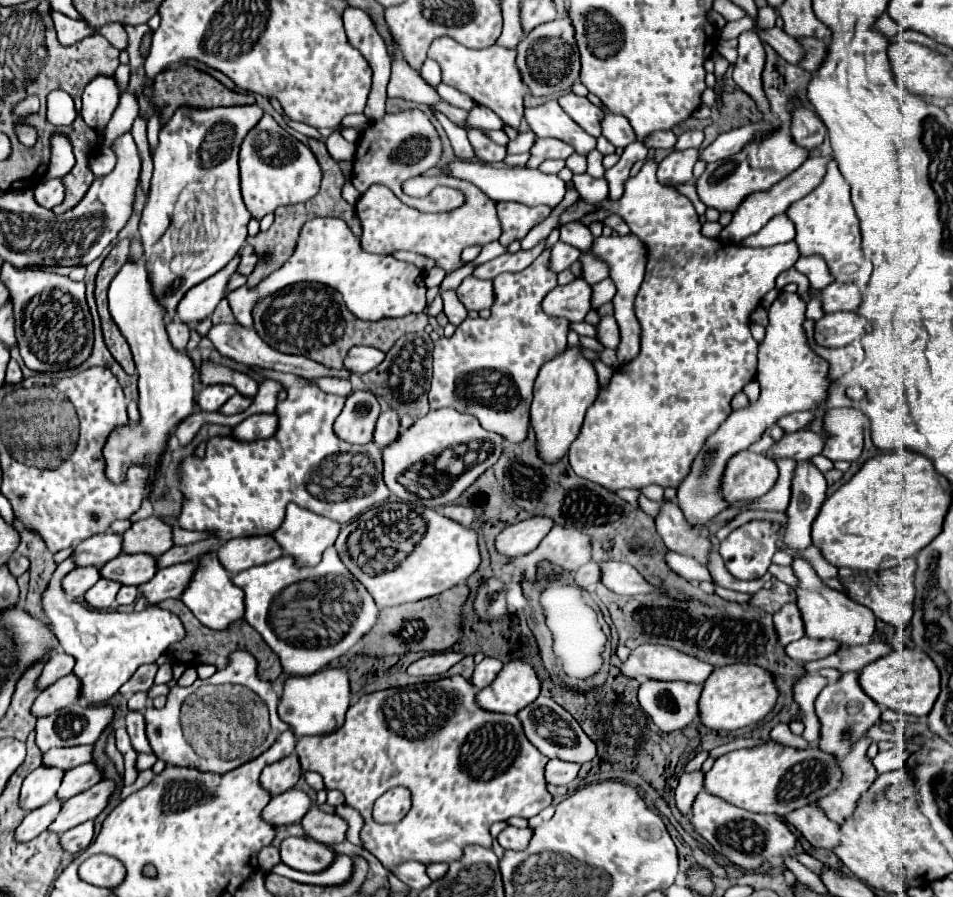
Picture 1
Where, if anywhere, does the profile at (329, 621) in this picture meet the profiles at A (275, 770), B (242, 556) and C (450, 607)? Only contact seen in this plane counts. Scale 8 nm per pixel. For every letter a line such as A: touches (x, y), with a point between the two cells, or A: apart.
A: apart
B: touches (258, 564)
C: touches (373, 625)

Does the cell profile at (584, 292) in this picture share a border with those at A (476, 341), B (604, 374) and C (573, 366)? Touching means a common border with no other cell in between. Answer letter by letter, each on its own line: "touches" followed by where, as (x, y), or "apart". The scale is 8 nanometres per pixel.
A: touches (550, 314)
B: apart
C: apart

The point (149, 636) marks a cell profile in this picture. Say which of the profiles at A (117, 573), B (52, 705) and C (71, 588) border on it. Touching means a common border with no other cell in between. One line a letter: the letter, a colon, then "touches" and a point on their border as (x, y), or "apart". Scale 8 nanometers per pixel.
A: apart
B: touches (80, 684)
C: touches (62, 588)

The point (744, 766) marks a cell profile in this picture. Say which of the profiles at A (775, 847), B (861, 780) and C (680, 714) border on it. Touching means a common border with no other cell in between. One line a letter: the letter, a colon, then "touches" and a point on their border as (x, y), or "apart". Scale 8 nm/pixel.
A: touches (738, 806)
B: touches (835, 787)
C: apart

